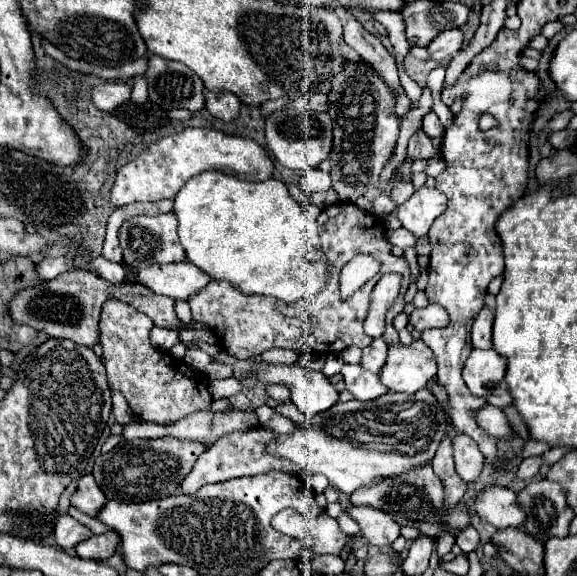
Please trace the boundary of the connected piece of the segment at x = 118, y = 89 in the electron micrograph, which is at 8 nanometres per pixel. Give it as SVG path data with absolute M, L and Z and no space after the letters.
M106 82L92 90L92 102L98 110L114 112L118 106L128 102L132 96L132 84L128 82Z

